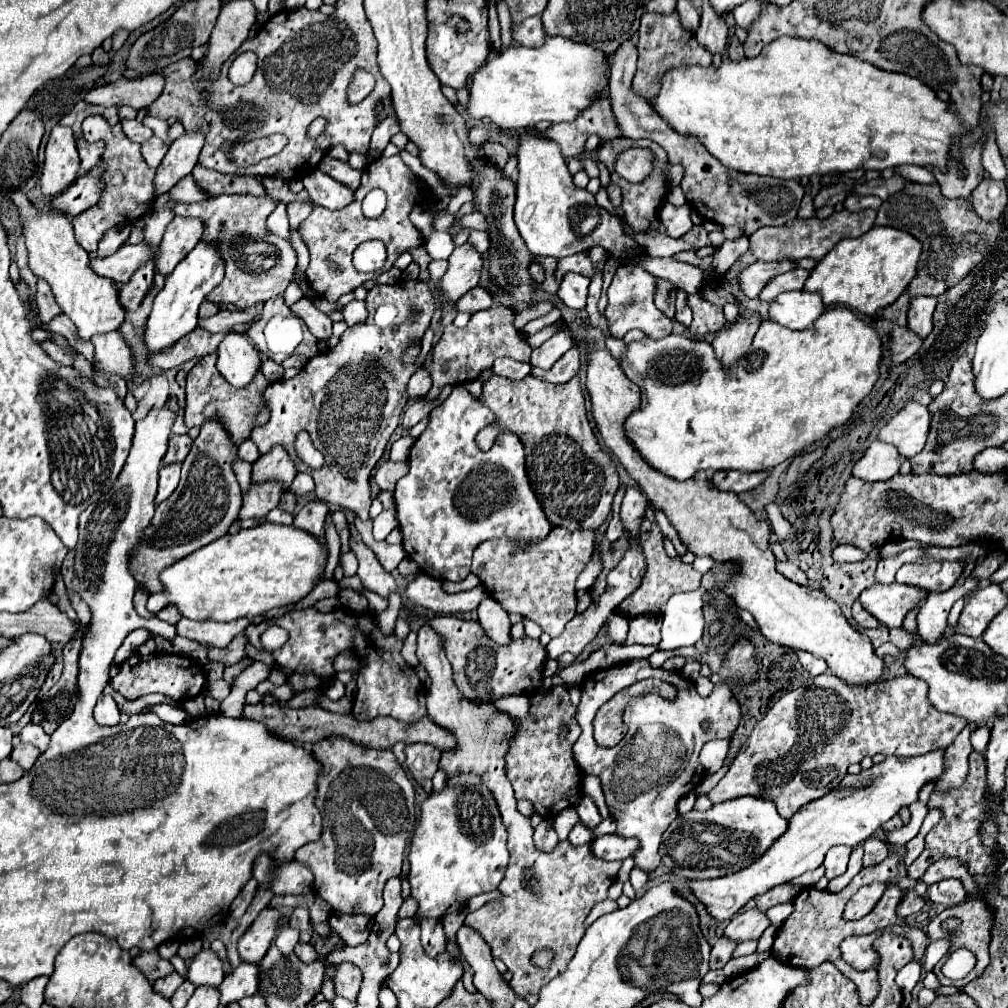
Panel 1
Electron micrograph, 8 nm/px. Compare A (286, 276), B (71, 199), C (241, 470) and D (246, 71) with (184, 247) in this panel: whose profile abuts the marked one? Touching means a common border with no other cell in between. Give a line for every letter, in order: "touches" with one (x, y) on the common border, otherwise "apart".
A: touches (195, 217)
B: apart
C: apart
D: apart

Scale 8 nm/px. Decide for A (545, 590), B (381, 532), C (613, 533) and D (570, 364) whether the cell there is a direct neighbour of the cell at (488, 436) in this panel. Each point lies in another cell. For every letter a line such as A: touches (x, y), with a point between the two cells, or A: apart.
A: touches (575, 530)
B: apart
C: touches (613, 498)
D: touches (550, 381)

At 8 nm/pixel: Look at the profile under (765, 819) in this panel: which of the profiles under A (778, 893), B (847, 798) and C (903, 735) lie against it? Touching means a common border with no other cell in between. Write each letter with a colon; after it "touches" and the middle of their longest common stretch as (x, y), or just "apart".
A: apart
B: touches (747, 866)
C: touches (756, 796)

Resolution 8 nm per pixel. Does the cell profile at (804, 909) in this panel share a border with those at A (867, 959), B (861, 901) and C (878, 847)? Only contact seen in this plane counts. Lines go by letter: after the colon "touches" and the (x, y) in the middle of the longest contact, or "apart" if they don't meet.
A: touches (852, 965)
B: touches (856, 892)
C: touches (877, 864)

